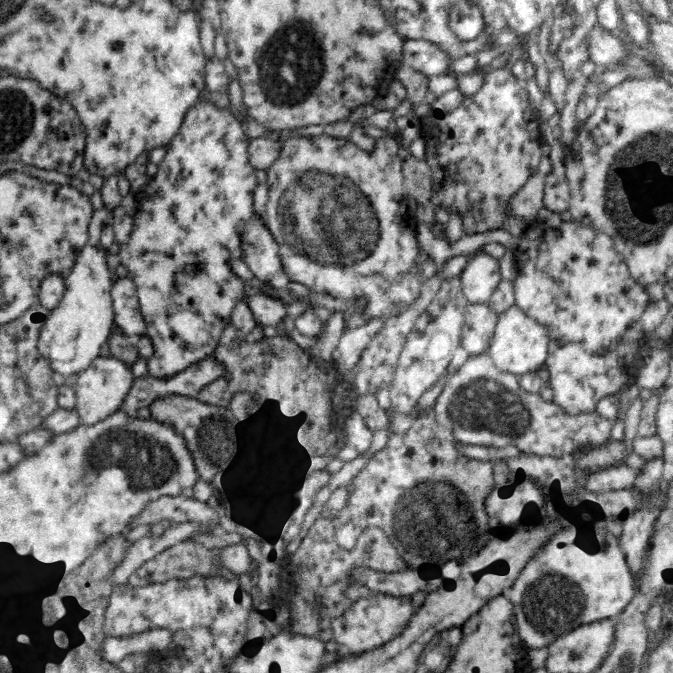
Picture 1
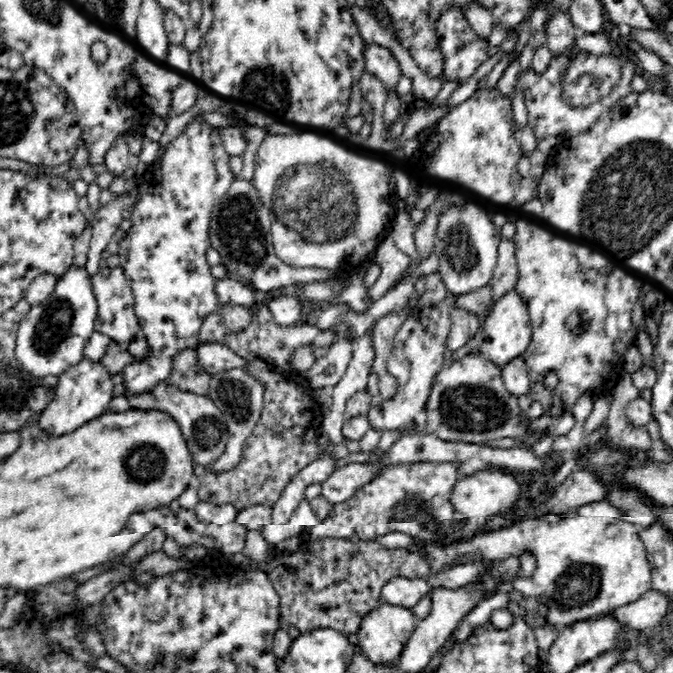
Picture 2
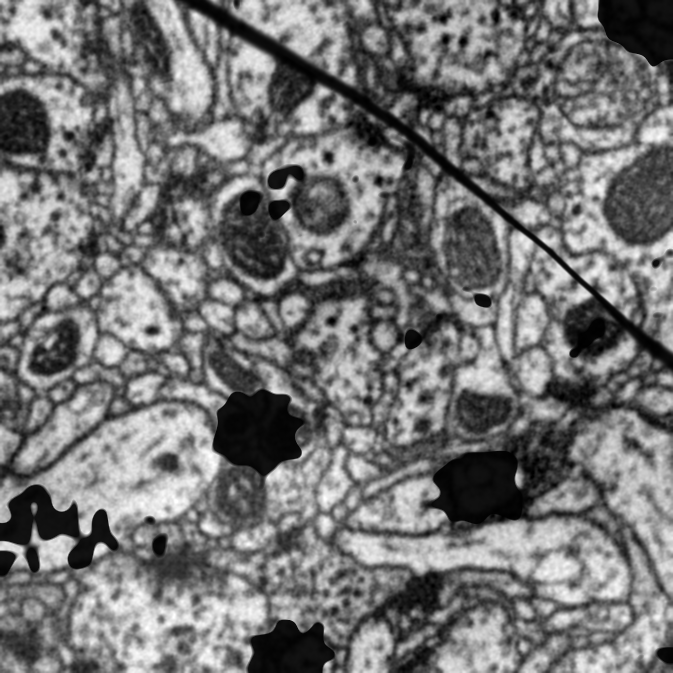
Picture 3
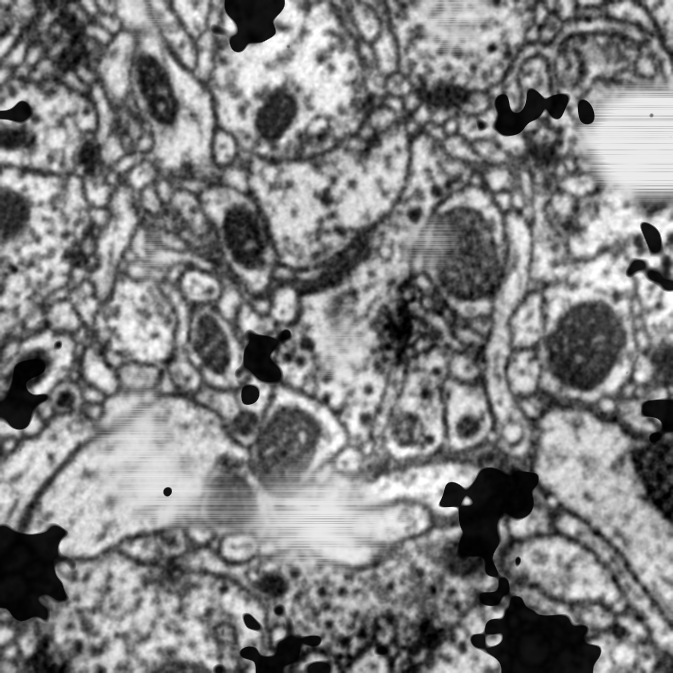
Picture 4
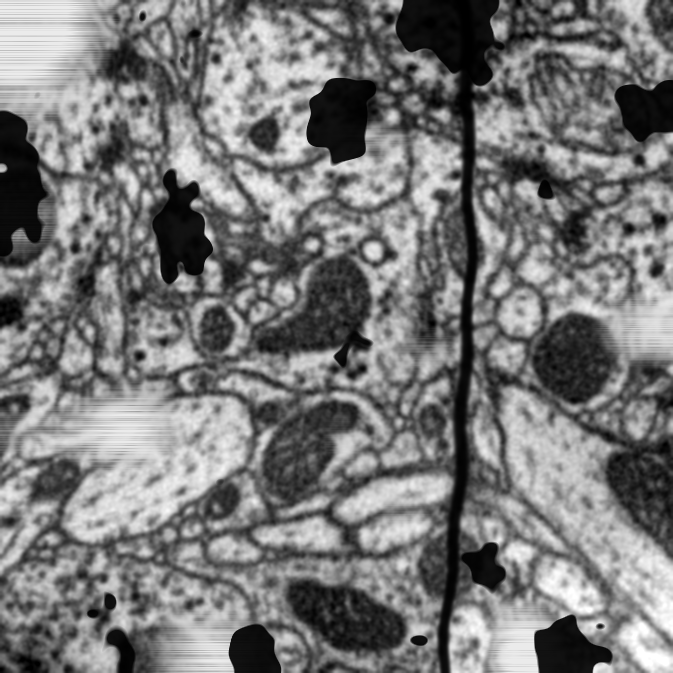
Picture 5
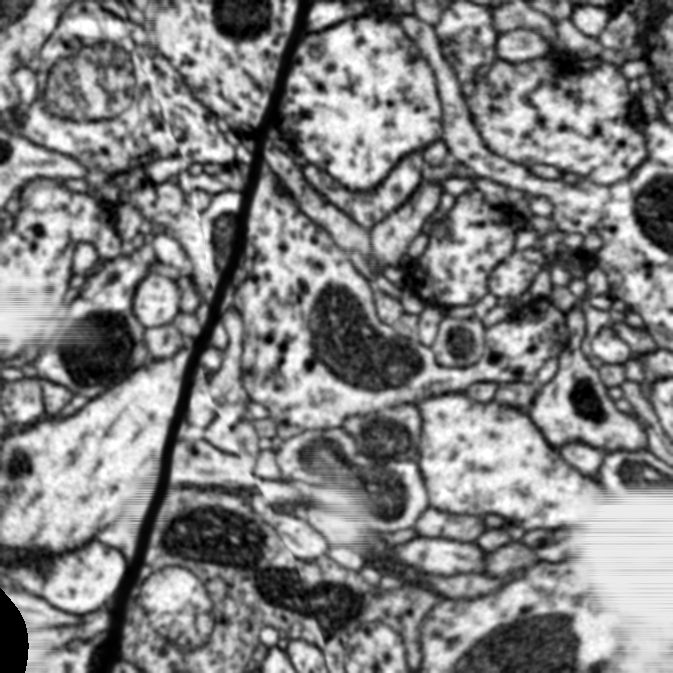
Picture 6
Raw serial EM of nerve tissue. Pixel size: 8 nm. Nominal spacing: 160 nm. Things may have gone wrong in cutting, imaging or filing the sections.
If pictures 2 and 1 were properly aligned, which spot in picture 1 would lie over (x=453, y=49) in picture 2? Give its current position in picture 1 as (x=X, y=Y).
(x=476, y=34)

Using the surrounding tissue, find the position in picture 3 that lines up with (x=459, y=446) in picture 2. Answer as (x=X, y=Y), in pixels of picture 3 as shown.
(x=479, y=440)

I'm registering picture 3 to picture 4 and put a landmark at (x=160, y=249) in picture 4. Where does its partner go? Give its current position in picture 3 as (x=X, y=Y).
(x=163, y=245)

